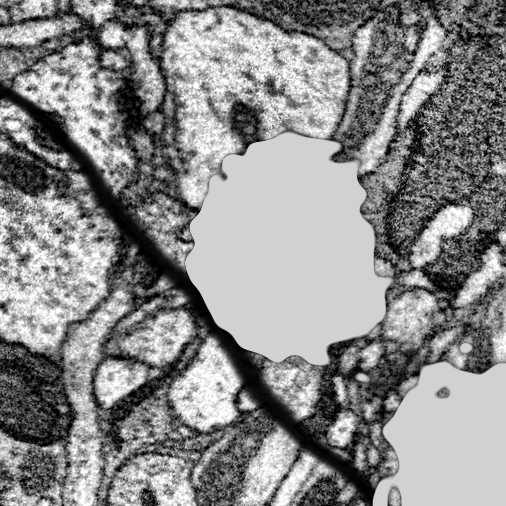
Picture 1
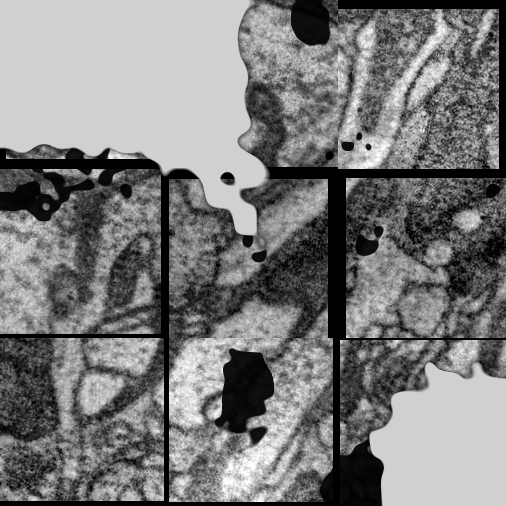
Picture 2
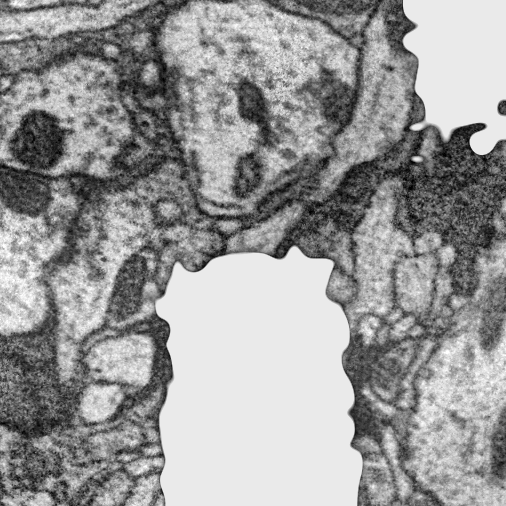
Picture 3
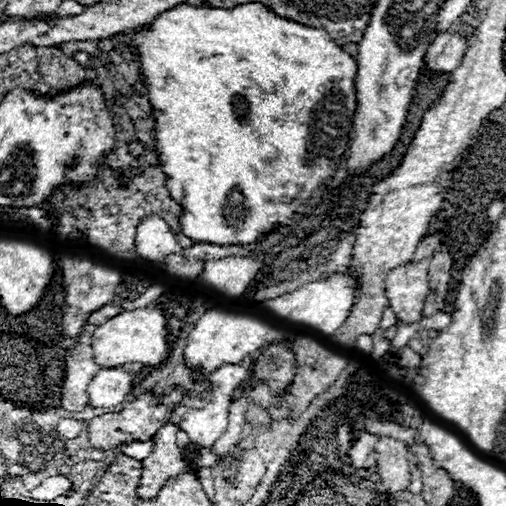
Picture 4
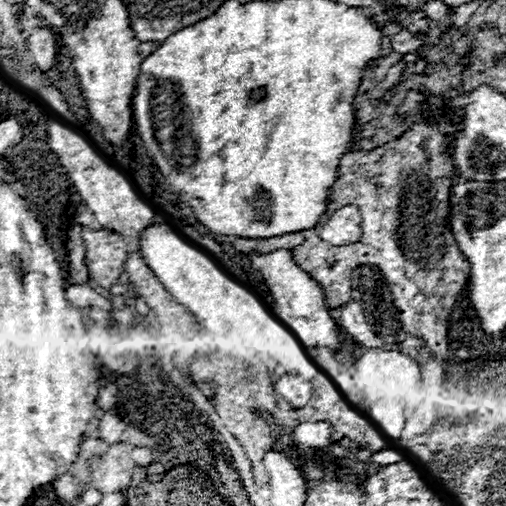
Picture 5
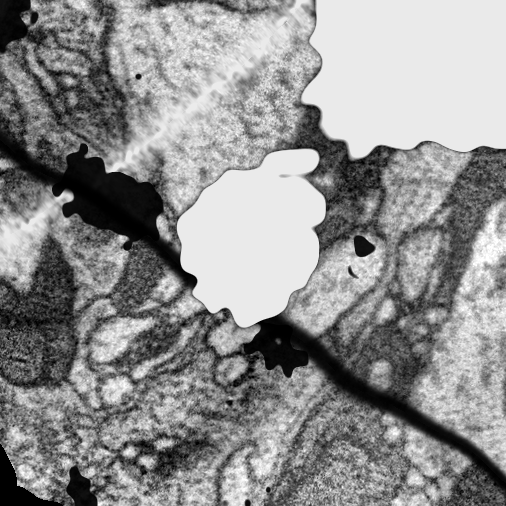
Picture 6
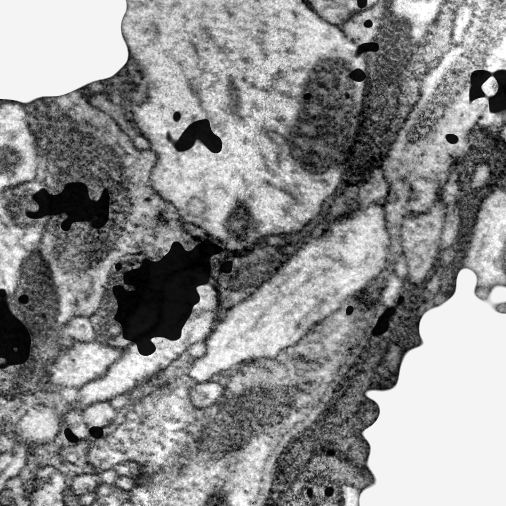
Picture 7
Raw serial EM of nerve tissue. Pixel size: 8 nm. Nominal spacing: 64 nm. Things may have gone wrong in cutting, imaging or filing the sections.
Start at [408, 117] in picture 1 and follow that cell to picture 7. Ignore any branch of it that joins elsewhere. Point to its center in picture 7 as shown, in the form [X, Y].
[464, 15]

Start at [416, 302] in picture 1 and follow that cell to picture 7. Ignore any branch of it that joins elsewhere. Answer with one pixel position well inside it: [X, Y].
[421, 235]

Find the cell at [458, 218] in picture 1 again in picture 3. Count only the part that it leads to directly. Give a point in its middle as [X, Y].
[430, 242]

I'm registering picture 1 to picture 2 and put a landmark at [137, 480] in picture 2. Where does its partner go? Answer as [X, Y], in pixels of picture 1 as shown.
[155, 474]

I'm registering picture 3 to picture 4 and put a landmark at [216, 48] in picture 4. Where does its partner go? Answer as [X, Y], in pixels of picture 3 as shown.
[223, 35]

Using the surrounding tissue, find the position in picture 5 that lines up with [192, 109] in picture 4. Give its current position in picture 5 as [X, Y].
[305, 104]

